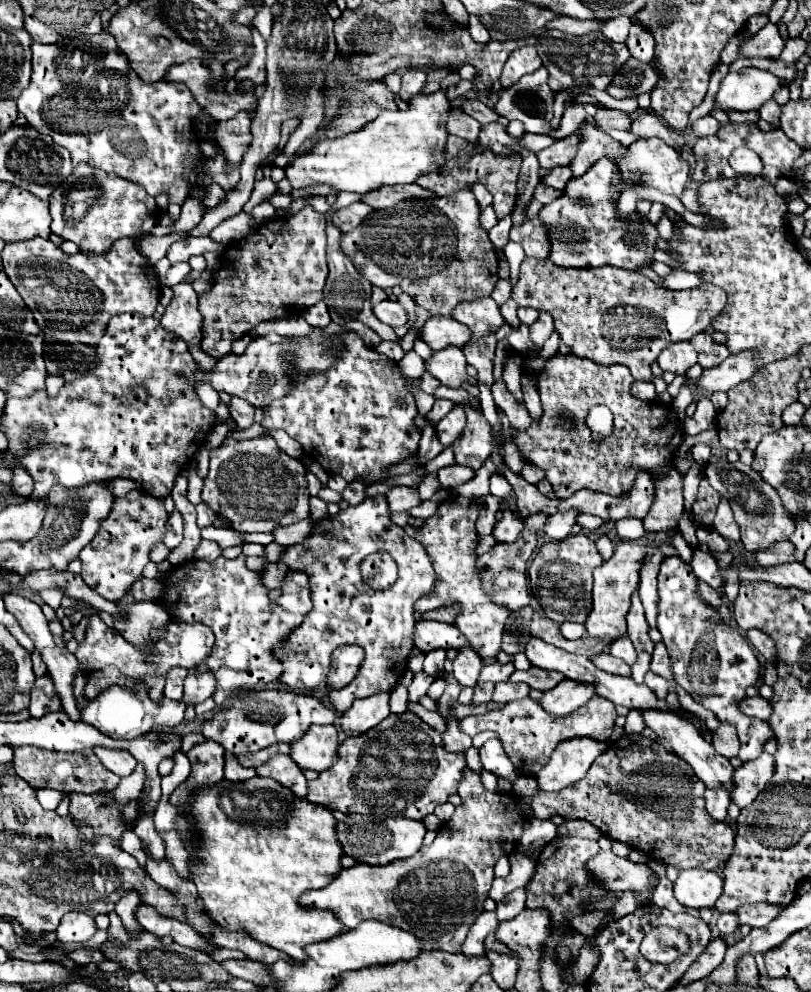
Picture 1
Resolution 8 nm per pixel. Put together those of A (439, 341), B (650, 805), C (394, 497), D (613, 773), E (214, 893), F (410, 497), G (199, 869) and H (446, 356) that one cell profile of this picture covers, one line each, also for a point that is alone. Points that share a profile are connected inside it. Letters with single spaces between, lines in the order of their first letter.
A
B D
C F
E G
H

